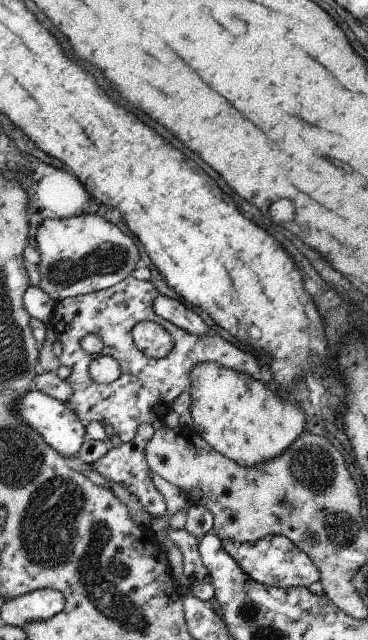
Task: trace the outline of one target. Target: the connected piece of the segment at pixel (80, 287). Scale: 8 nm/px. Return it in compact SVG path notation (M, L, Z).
M96 213L44 219L36 229L33 245L40 254L38 271L42 279L36 285L46 291L55 303L112 288L132 276L132 272L141 265L138 247L132 237Z

